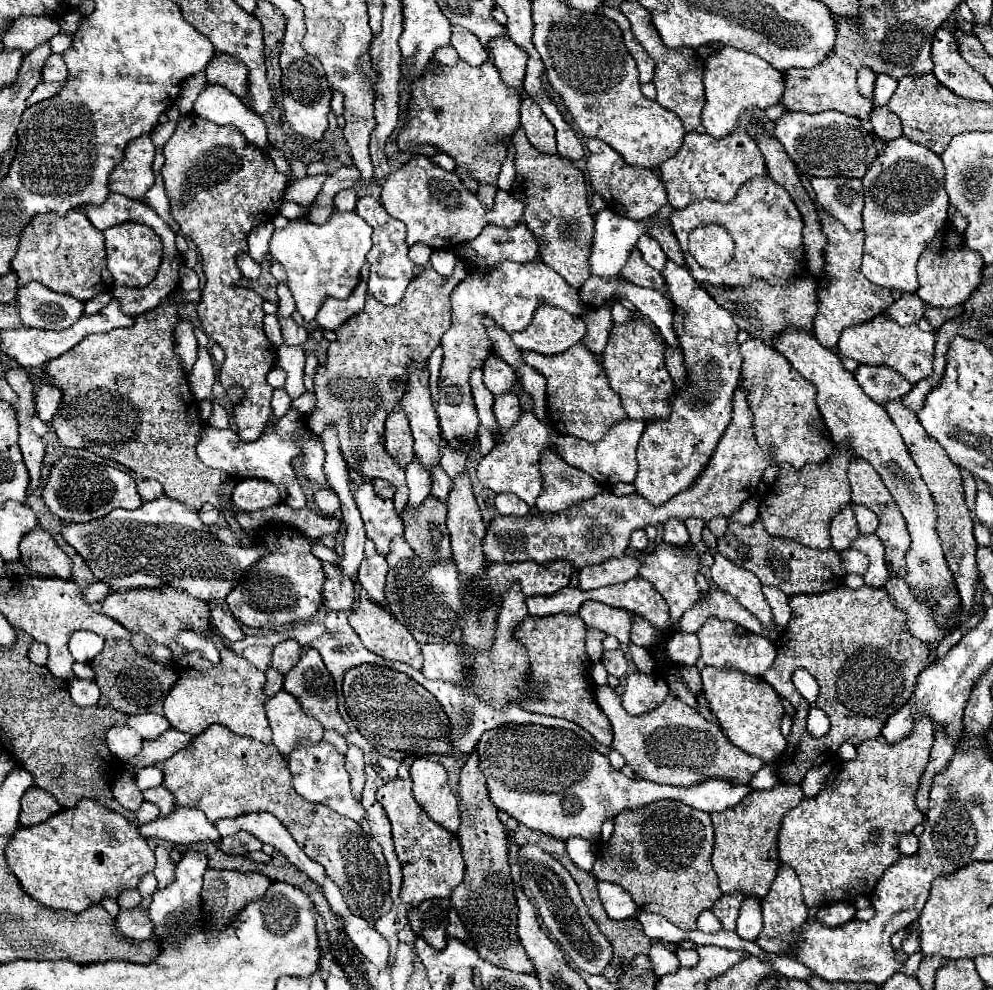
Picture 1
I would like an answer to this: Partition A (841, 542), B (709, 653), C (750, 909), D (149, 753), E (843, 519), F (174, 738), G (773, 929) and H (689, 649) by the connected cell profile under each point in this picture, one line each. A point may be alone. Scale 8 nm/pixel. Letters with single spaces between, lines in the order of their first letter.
A E
B
C
D F
G
H

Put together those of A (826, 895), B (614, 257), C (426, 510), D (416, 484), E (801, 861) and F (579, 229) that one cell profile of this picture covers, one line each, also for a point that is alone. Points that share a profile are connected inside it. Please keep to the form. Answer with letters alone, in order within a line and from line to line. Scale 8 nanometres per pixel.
A E
B
C
D
F

